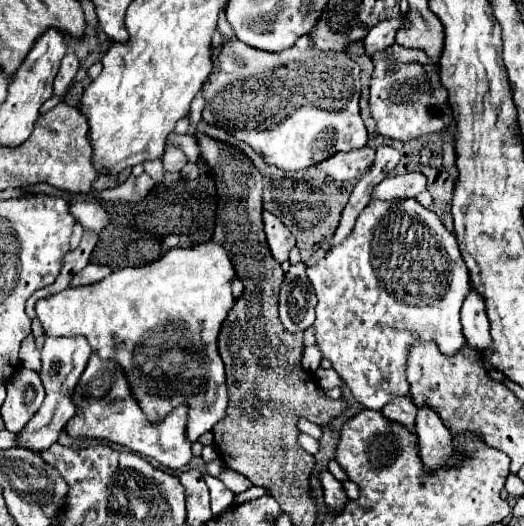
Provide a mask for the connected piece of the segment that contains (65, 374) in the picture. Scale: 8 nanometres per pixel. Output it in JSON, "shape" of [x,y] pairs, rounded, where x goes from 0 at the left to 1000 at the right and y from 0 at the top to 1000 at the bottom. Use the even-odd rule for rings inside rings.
{"shape":[[[86,641],[86,656],[78,663],[78,705],[74,705],[74,717],[86,736],[86,762],[40,823],[44,850],[59,857],[82,857],[109,838],[116,816],[143,789],[139,743],[143,743],[143,732],[151,728],[151,713],[158,713],[158,702],[174,671],[177,663],[174,656],[166,656],[162,641]]]}

